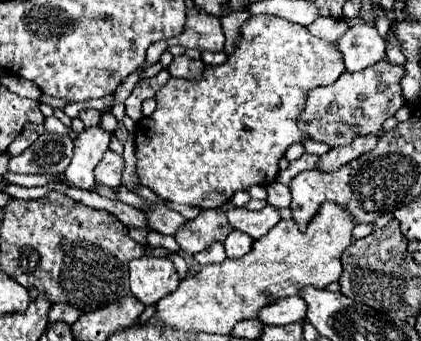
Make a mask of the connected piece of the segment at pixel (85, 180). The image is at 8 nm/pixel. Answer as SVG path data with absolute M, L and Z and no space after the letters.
M101 127L85 129L75 139L73 161L65 171L67 181L77 189L91 189L95 185L93 169L101 161L103 153L109 147L111 133L103 133Z

